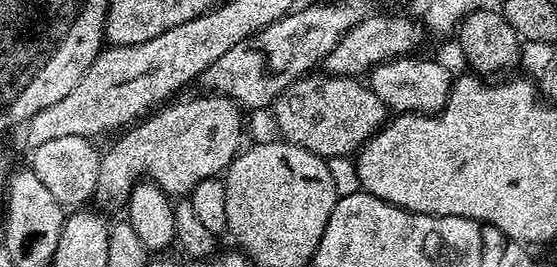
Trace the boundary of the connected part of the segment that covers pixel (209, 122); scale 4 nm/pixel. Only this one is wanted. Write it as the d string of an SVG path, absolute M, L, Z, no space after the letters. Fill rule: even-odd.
M203 91L200 97L183 97L180 101L165 106L160 113L155 113L152 117L144 116L138 123L132 124L124 132L126 134L121 136L109 151L106 150L103 153L101 179L105 181L111 179L111 187L104 186L101 195L103 193L105 198L112 199L115 203L126 202L132 190L146 177L157 183L168 194L190 194L205 179L220 176L224 172L222 169L230 161L232 164L236 160L244 144L243 133L245 137L245 113L243 117L242 112L244 113L244 110L239 101L232 100L222 93Z

